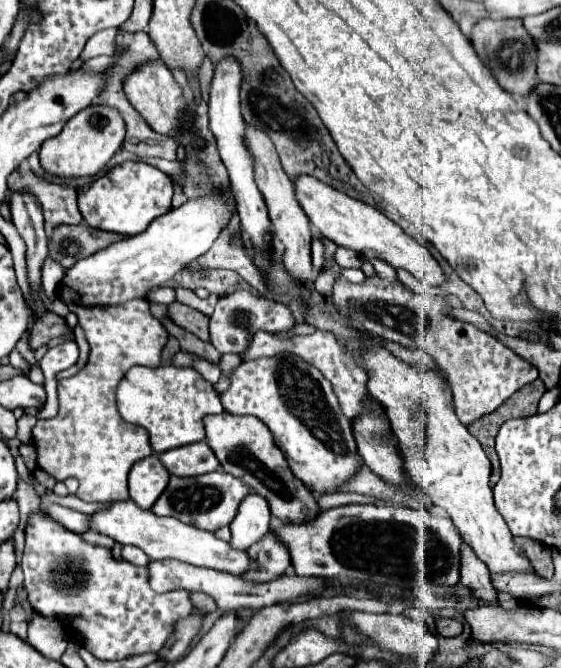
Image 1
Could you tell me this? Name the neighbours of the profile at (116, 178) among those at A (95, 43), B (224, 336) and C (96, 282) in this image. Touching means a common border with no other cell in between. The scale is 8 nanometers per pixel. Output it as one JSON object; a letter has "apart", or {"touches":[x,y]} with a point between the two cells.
{"A":"apart","B":"apart","C":{"touches":[148,225]}}

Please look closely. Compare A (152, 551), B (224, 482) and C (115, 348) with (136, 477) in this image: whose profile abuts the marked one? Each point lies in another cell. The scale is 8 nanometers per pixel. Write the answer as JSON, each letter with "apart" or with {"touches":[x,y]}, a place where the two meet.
{"A":{"touches":[138,505]},"B":{"touches":[160,493]},"C":{"touches":[129,472]}}

